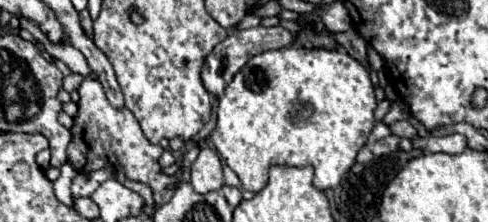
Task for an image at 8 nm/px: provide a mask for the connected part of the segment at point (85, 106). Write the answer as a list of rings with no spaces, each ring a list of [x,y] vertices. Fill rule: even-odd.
[[[19,16],[19,22],[21,22],[21,28],[31,32],[35,36],[35,40],[41,42],[43,48],[53,58],[65,62],[71,72],[77,72],[77,74],[81,74],[85,78],[83,84],[77,90],[79,96],[81,96],[79,102],[77,102],[79,110],[73,116],[71,144],[67,148],[67,160],[71,162],[71,166],[79,174],[89,174],[89,172],[95,172],[95,170],[101,170],[101,168],[121,170],[127,178],[147,184],[153,190],[153,200],[155,200],[157,206],[165,204],[165,200],[171,200],[175,188],[181,182],[181,172],[177,172],[173,176],[163,172],[163,166],[159,164],[163,148],[157,146],[157,144],[151,144],[143,136],[135,116],[127,108],[113,108],[109,104],[109,100],[105,96],[105,90],[101,88],[101,82],[97,78],[91,78],[93,70],[89,68],[89,62],[85,60],[85,56],[81,56],[81,52],[77,52],[69,42],[65,42],[65,44],[49,44],[49,40],[45,40],[45,34],[41,32],[41,28],[37,28],[37,24],[33,24],[33,20],[29,20],[25,16]]]

